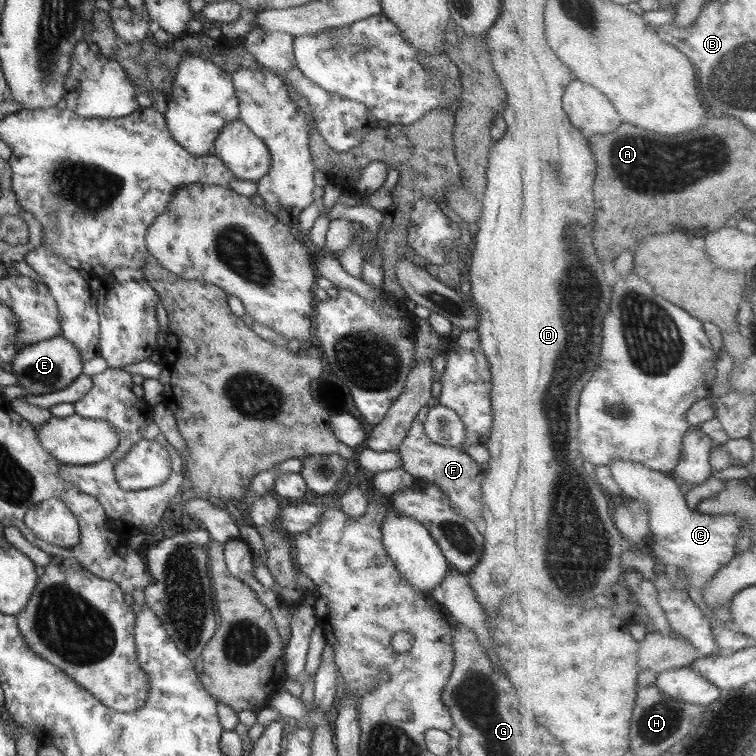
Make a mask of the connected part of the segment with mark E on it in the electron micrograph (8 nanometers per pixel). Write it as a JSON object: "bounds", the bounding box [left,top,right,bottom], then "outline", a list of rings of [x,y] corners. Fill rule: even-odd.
{"bounds":[12,331,83,394],"outline":[[[62,331],[56,337],[43,340],[22,348],[21,352],[12,360],[13,374],[18,379],[18,384],[24,387],[28,394],[44,394],[59,391],[74,382],[83,373],[83,362],[80,351],[64,338]]]}

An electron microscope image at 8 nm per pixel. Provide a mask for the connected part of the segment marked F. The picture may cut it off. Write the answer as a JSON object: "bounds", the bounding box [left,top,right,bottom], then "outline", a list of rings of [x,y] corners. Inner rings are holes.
{"bounds":[396,406,488,530],"outline":[[[424,406],[418,411],[407,436],[396,450],[400,453],[401,467],[414,478],[424,479],[440,487],[440,491],[444,491],[444,495],[450,499],[452,509],[470,521],[474,521],[474,524],[478,525],[481,530],[484,512],[482,479],[484,479],[484,471],[488,464],[476,464],[472,456],[460,447],[442,446],[432,442],[426,436],[423,425],[428,410],[429,407]]]}

